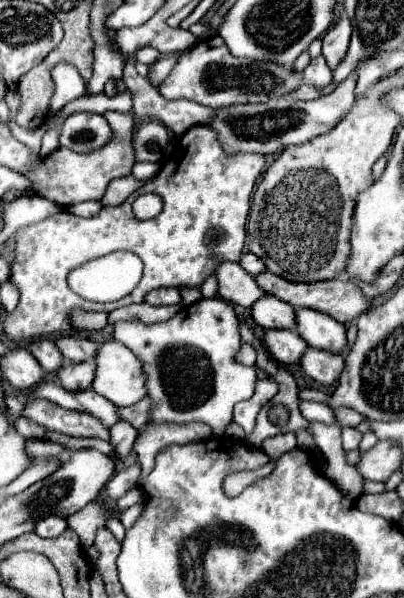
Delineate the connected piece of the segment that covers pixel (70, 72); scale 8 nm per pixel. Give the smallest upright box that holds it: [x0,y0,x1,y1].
[49,62,87,114]

